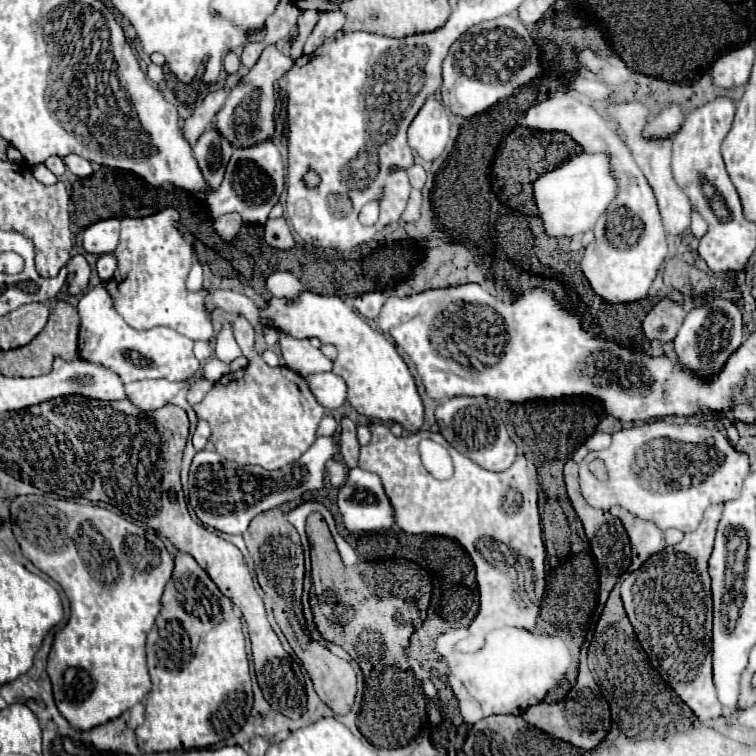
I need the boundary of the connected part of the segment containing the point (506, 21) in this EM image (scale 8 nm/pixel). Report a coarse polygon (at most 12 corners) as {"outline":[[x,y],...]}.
{"outline":[[516,15],[464,31],[442,65],[442,103],[484,113],[542,73]]}

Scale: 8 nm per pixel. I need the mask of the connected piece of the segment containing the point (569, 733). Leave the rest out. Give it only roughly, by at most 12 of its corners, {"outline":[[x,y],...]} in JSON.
{"outline":[[580,657],[566,699],[532,705],[526,723],[594,749],[612,725],[610,705]]}

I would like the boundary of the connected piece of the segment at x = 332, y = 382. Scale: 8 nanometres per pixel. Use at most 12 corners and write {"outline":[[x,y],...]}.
{"outline":[[334,373],[306,377],[316,401],[338,409],[346,381]]}

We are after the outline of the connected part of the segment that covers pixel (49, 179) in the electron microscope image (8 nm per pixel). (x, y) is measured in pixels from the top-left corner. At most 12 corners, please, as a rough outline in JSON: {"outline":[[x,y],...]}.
{"outline":[[34,165],[34,177],[44,185],[54,185],[58,179],[46,165]]}

